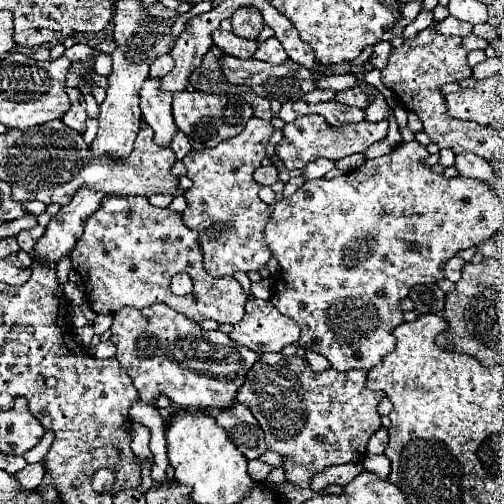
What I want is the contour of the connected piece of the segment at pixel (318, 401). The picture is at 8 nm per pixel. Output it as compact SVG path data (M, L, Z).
M263 354L259 362L253 364L251 372L247 372L247 380L237 394L237 402L245 404L259 426L265 432L265 440L269 450L283 456L283 468L287 472L287 480L295 488L309 488L313 474L321 472L327 466L359 462L367 454L367 440L373 432L381 428L381 416L377 412L379 400L385 396L383 392L373 392L365 388L367 370L351 370L337 372L329 368L327 372L315 374L307 360L299 356L283 356L283 354Z

